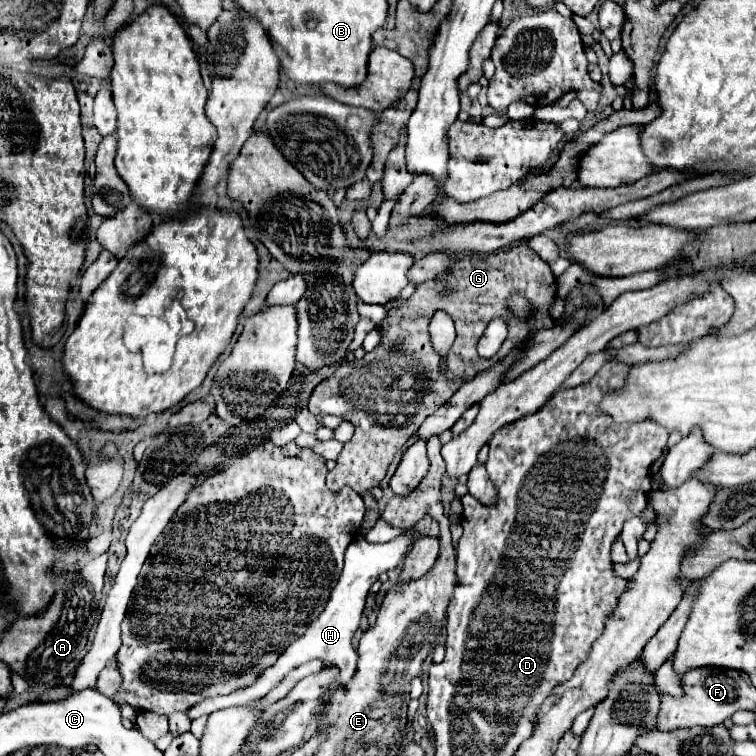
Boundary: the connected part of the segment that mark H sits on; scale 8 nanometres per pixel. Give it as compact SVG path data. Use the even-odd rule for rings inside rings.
M410 530L410 532L404 532L404 536L400 536L400 540L392 540L392 544L374 546L374 544L364 544L364 538L356 536L352 540L352 544L348 546L348 550L346 550L344 570L342 570L340 580L334 586L328 602L326 602L326 608L322 610L322 614L316 620L310 622L306 634L300 636L300 638L296 638L292 644L288 644L282 650L282 654L278 656L278 660L270 668L266 668L266 670L262 670L258 674L258 678L256 678L254 684L250 684L246 688L240 688L240 690L234 690L234 692L230 692L226 696L206 698L206 700L194 704L188 710L188 718L196 720L202 714L212 714L212 712L222 710L226 706L246 706L246 704L250 704L250 702L254 702L258 698L264 698L290 670L294 670L298 664L308 662L308 660L320 660L324 664L322 668L338 668L340 682L350 680L354 664L356 664L356 654L352 652L352 636L358 630L358 624L360 624L360 618L362 618L362 610L366 606L368 590L370 590L370 586L376 582L376 578L382 572L388 572L388 570L392 570L392 568L398 566L398 562L406 556L410 544L416 538L420 538L420 534L414 532L414 530Z

